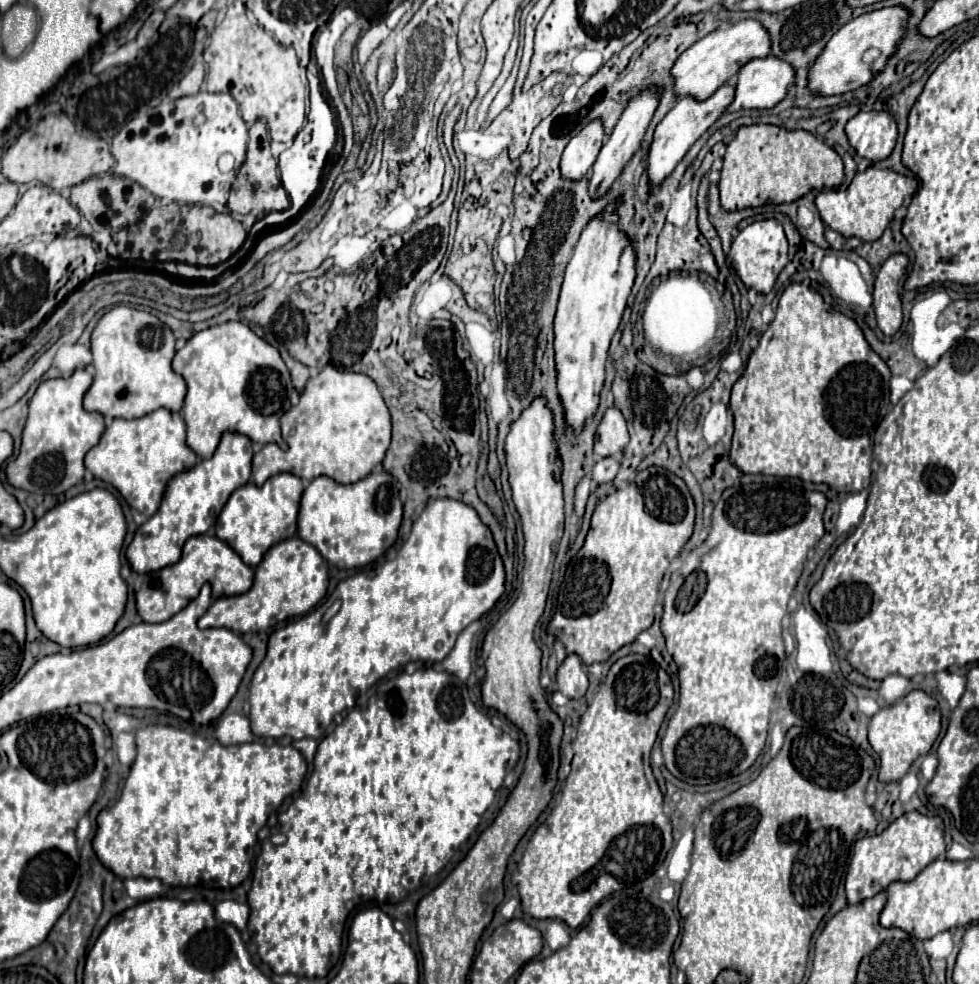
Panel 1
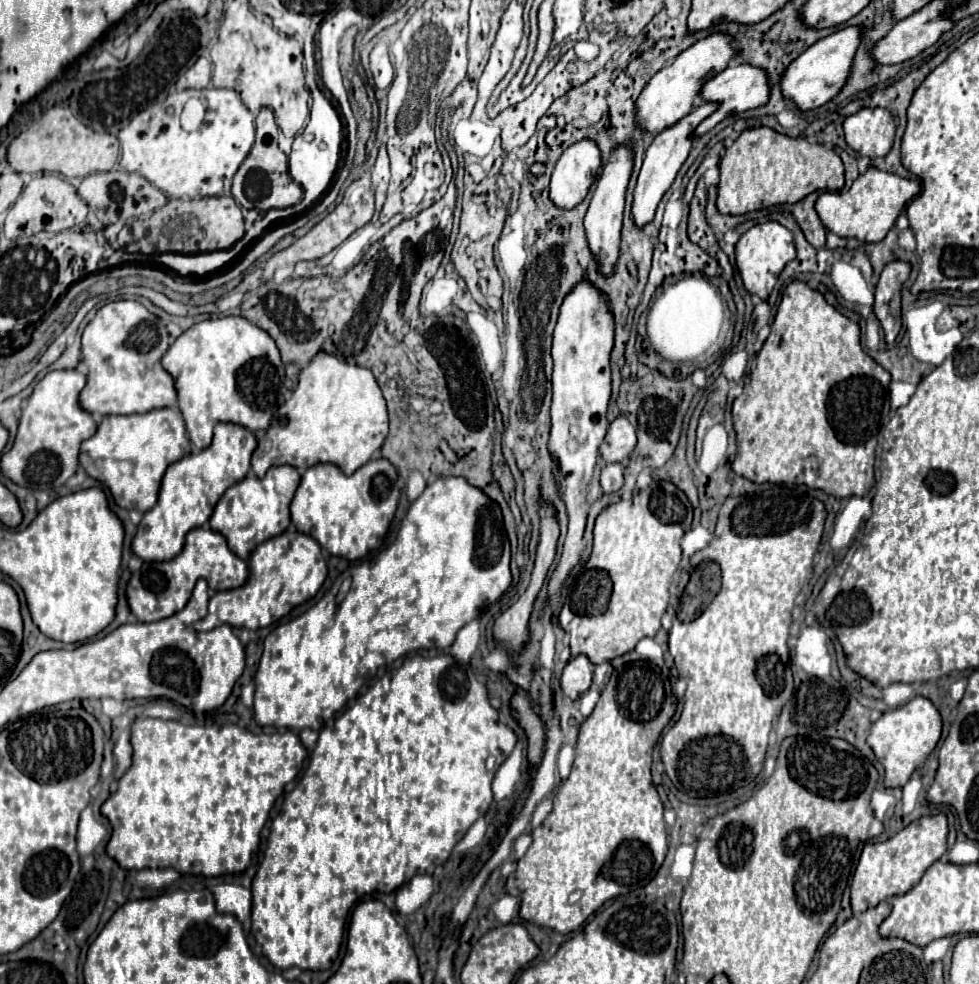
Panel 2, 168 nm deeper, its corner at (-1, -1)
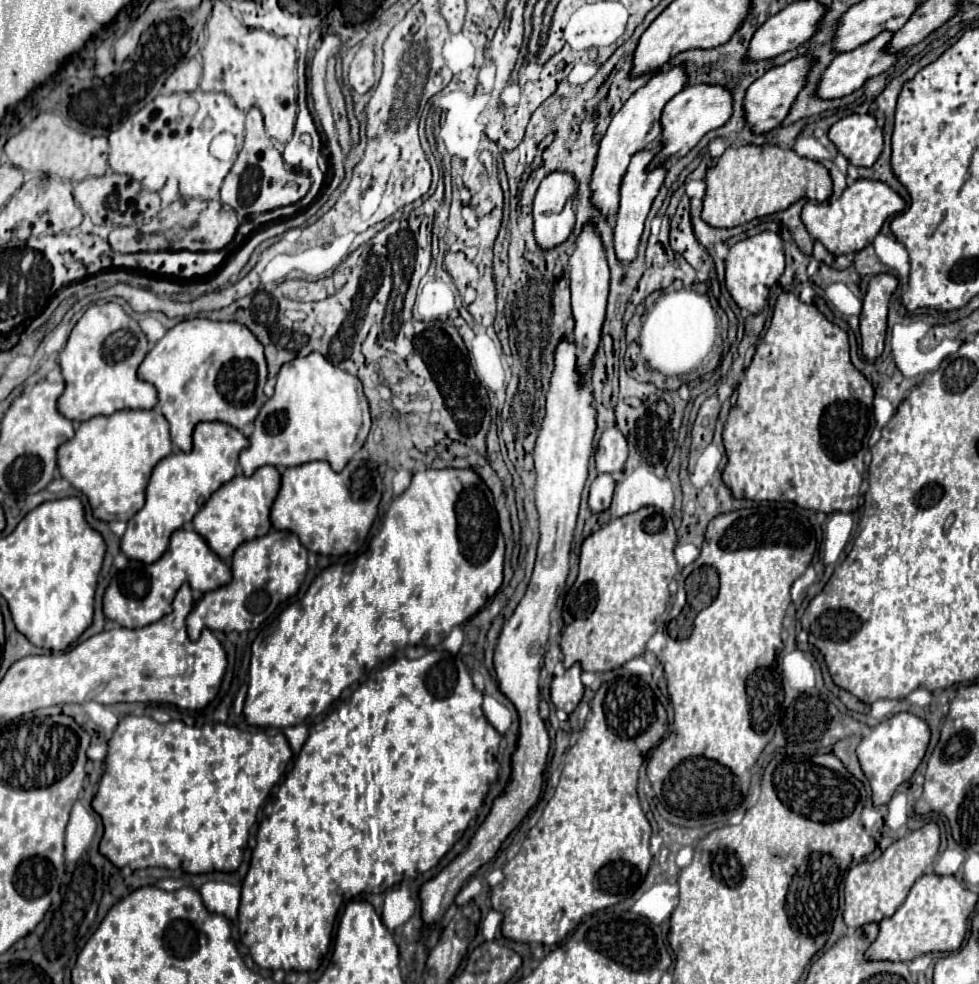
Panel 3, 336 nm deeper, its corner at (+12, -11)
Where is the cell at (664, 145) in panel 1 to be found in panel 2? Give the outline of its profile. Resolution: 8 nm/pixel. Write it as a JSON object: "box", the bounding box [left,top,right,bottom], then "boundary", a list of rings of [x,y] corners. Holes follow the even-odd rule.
{"box":[633,103,719,227],"boundary":[[[701,103],[699,107],[695,107],[689,115],[685,115],[683,119],[679,119],[679,123],[663,129],[655,139],[653,143],[647,147],[645,151],[645,159],[643,159],[643,167],[641,167],[641,173],[639,173],[639,179],[637,179],[637,187],[635,187],[635,201],[633,201],[633,221],[641,227],[645,223],[649,223],[655,215],[655,209],[661,201],[661,197],[665,195],[665,191],[671,187],[677,171],[681,169],[681,165],[685,163],[689,151],[691,151],[691,145],[693,145],[693,131],[695,127],[707,119],[715,109],[719,107],[719,103]]]}

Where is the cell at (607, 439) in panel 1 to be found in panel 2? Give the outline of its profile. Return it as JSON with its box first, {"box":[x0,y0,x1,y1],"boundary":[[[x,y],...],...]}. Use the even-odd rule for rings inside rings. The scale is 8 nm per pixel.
{"box":[599,415,635,463],"boundary":[[[619,415],[607,429],[607,435],[599,447],[601,457],[611,463],[611,461],[623,461],[629,457],[629,453],[635,447],[635,429],[627,421],[625,415]]]}

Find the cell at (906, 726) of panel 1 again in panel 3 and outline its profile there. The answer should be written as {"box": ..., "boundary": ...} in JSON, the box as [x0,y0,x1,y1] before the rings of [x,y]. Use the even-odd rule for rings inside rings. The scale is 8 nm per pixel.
{"box":[856,713,930,805],"boundary":[[[912,713],[892,715],[890,719],[876,725],[870,731],[870,735],[860,741],[856,753],[860,759],[862,771],[864,771],[866,779],[870,781],[874,805],[886,805],[892,799],[898,785],[902,785],[904,781],[908,781],[912,777],[912,773],[916,771],[916,767],[920,765],[920,761],[926,755],[928,741],[930,741],[928,725]]]}

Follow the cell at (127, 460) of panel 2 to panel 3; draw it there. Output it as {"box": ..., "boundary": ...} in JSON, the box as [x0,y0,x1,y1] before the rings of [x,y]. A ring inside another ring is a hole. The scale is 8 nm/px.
{"box":[58,409,172,521],"boundary":[[[122,409],[84,421],[74,437],[58,447],[58,471],[80,489],[100,521],[128,521],[144,505],[146,481],[154,465],[172,453],[168,421],[154,409]]]}

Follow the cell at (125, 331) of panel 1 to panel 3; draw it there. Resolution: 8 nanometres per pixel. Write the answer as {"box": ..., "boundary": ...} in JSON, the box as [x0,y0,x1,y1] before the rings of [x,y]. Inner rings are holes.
{"box":[58,301,158,421],"boundary":[[[114,301],[92,305],[74,325],[64,351],[60,353],[60,369],[66,381],[64,393],[58,397],[58,411],[70,421],[88,421],[96,415],[112,415],[120,409],[152,409],[158,403],[156,389],[136,377],[136,369],[148,353],[148,341],[140,325]]]}

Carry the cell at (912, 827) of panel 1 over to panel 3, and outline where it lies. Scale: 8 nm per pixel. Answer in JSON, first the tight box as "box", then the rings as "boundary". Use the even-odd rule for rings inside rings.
{"box":[844,823,940,929],"boundary":[[[928,823],[922,829],[908,833],[894,841],[876,861],[864,861],[848,871],[844,889],[844,921],[850,929],[858,929],[866,923],[880,923],[890,917],[906,899],[914,881],[934,863],[940,847],[940,829],[936,823]]]}

